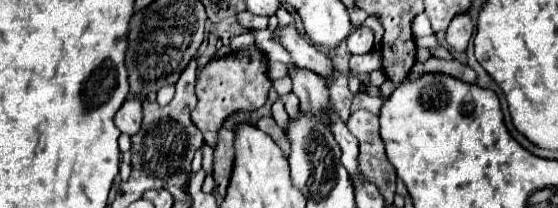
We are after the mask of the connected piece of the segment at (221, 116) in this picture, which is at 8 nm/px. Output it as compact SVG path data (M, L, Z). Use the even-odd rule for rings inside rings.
M249 46L245 50L235 50L219 60L211 60L199 72L197 84L195 84L195 94L199 98L199 104L191 112L191 120L195 122L195 126L199 126L199 130L205 136L205 142L211 148L217 146L219 130L231 114L257 110L267 102L269 90L273 86L273 82L267 74L267 68L269 68L269 60L267 60L265 52L259 50L257 46Z

